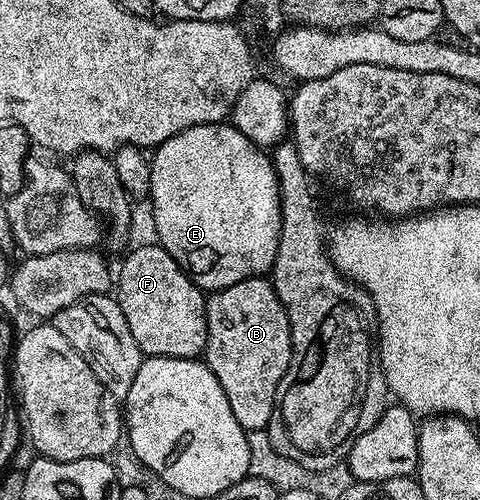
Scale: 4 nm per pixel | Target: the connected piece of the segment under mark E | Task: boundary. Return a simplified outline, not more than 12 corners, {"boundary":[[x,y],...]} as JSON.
{"boundary":[[230,122],[154,148],[151,215],[205,293],[266,276],[271,156]]}

